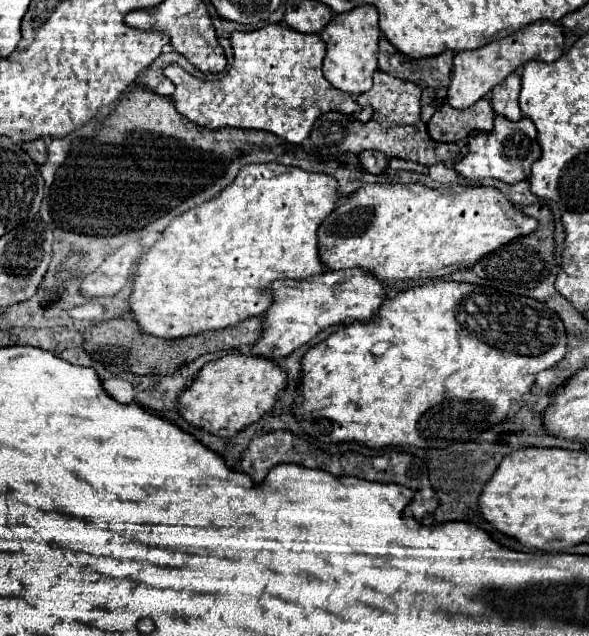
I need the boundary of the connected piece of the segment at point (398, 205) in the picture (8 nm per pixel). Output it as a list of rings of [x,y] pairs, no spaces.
[[[372,183],[360,187],[350,197],[342,197],[334,213],[320,225],[320,257],[328,269],[362,267],[384,281],[426,279],[440,269],[472,267],[484,255],[496,251],[508,241],[530,235],[538,229],[538,221],[522,213],[502,191],[490,185],[440,187],[432,189],[422,183]]]

